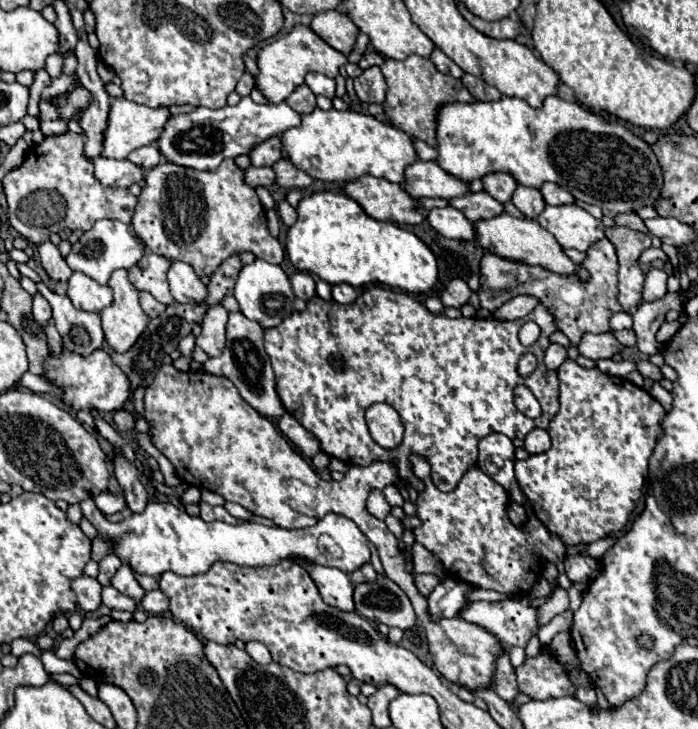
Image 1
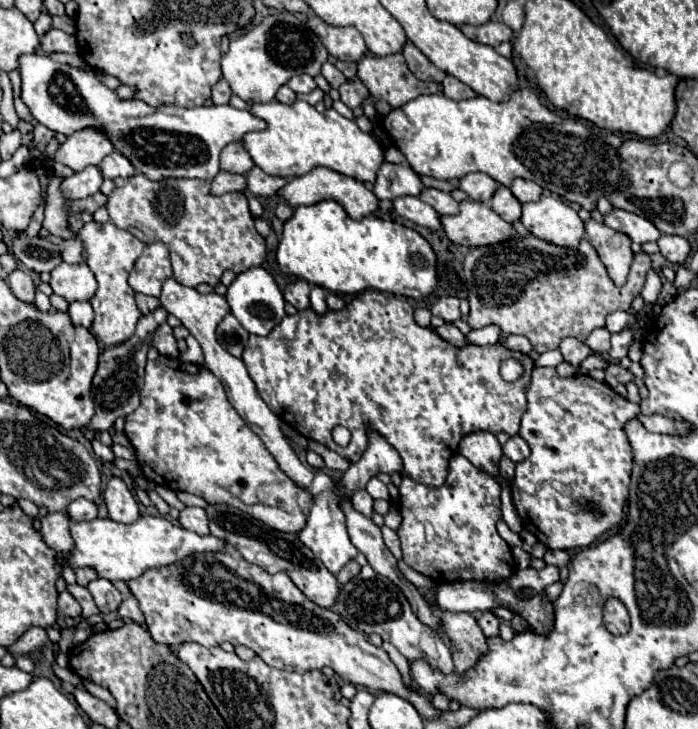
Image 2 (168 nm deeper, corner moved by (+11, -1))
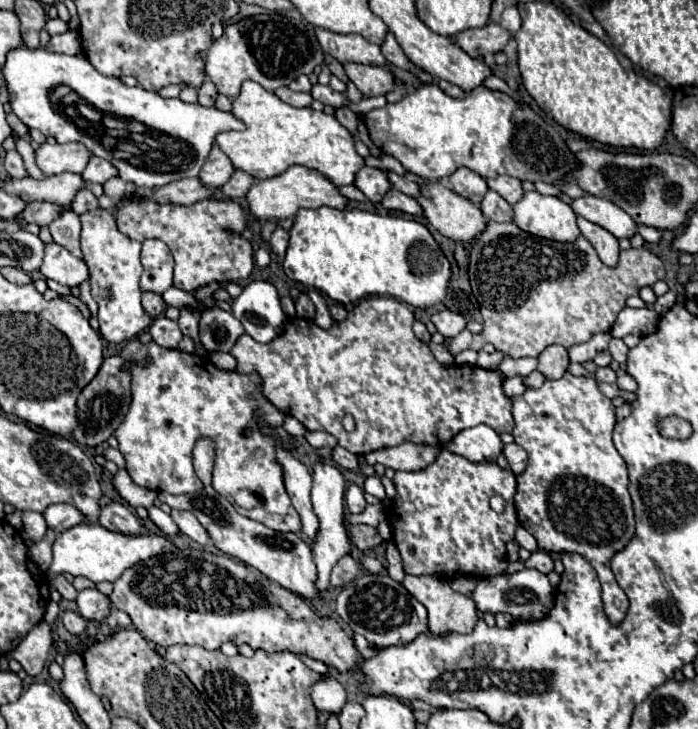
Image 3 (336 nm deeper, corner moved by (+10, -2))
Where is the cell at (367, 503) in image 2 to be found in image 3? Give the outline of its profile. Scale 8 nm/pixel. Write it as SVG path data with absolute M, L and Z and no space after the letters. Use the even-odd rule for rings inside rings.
M350 485L346 491L346 507L350 509L350 513L362 513L366 509L366 499L364 499L364 491L358 485Z

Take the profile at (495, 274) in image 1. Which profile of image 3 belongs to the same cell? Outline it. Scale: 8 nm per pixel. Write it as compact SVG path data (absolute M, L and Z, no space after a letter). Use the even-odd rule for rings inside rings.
M490 221L486 231L476 239L470 251L468 275L474 297L482 299L480 313L484 319L484 327L476 335L472 335L470 331L462 331L448 343L448 351L452 355L462 349L480 351L484 343L488 343L486 337L502 335L502 351L518 359L528 355L538 357L552 343L572 347L576 343L588 341L596 333L610 331L618 313L626 307L626 299L630 295L638 295L640 287L654 285L658 279L664 279L664 265L648 249L628 249L620 251L618 265L610 269L602 265L602 261L594 253L594 247L584 237L578 237L578 241L574 243L558 243L534 237L522 231L516 223Z

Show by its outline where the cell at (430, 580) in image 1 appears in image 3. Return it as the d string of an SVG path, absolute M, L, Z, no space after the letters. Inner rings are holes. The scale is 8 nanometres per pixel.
M392 541L386 543L386 571L390 573L390 577L394 577L394 581L402 583L406 573L404 573L404 563L402 563L402 557L396 549L396 545Z

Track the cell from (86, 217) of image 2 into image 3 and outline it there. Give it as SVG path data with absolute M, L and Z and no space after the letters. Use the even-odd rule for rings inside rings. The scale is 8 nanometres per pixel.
M80 189L80 193L74 197L74 201L72 201L70 207L72 207L78 215L82 215L82 213L88 213L88 211L96 209L96 207L98 207L98 199L92 195L92 191Z

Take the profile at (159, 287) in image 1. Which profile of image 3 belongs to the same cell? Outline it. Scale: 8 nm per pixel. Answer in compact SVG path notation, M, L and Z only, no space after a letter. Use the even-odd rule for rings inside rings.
M146 239L142 243L142 265L144 265L144 271L140 277L142 293L152 291L162 295L168 287L172 287L174 259L164 241Z

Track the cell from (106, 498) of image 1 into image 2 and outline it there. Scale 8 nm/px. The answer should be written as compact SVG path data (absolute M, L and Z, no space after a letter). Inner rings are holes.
M77 498L67 506L67 516L71 522L87 522L97 518L97 506L85 498Z

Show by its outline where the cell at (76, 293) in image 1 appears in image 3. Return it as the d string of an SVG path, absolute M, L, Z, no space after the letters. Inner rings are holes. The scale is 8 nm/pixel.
M58 243L46 245L46 255L40 273L46 279L54 279L60 285L66 285L68 289L80 287L80 283L84 283L90 277L86 263L80 257L66 251L64 247L60 247Z

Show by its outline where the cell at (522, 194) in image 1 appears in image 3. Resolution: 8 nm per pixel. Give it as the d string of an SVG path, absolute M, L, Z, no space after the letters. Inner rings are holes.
M488 191L486 193L486 197L480 203L480 209L486 215L486 219L490 219L490 221L504 223L504 221L512 221L514 219L512 205L504 197L500 197L496 191Z

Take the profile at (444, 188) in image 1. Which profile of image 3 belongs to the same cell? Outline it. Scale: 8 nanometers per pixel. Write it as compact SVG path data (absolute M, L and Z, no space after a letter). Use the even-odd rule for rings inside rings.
M362 167L358 171L354 185L374 203L380 203L382 197L392 189L388 173L384 169L374 169L374 167Z

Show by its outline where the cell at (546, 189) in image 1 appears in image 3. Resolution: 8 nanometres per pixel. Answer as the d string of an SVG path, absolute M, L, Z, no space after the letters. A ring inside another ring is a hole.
M502 175L496 179L488 179L488 187L494 189L496 193L500 193L510 205L518 203L524 197L524 189L522 189L522 181L510 175Z

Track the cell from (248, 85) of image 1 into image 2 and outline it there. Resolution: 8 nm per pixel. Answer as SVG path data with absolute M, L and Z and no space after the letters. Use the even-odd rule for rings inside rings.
M221 78L221 80L211 88L211 100L213 100L213 104L227 104L227 102L229 102L229 96L231 96L231 88L229 88L229 84Z

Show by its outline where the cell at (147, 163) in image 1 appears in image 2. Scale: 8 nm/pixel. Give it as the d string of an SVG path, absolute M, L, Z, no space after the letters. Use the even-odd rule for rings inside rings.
M113 152L109 156L105 156L105 160L101 160L99 164L99 172L103 178L131 178L135 174L135 168L131 166L131 162L121 156L119 152Z

